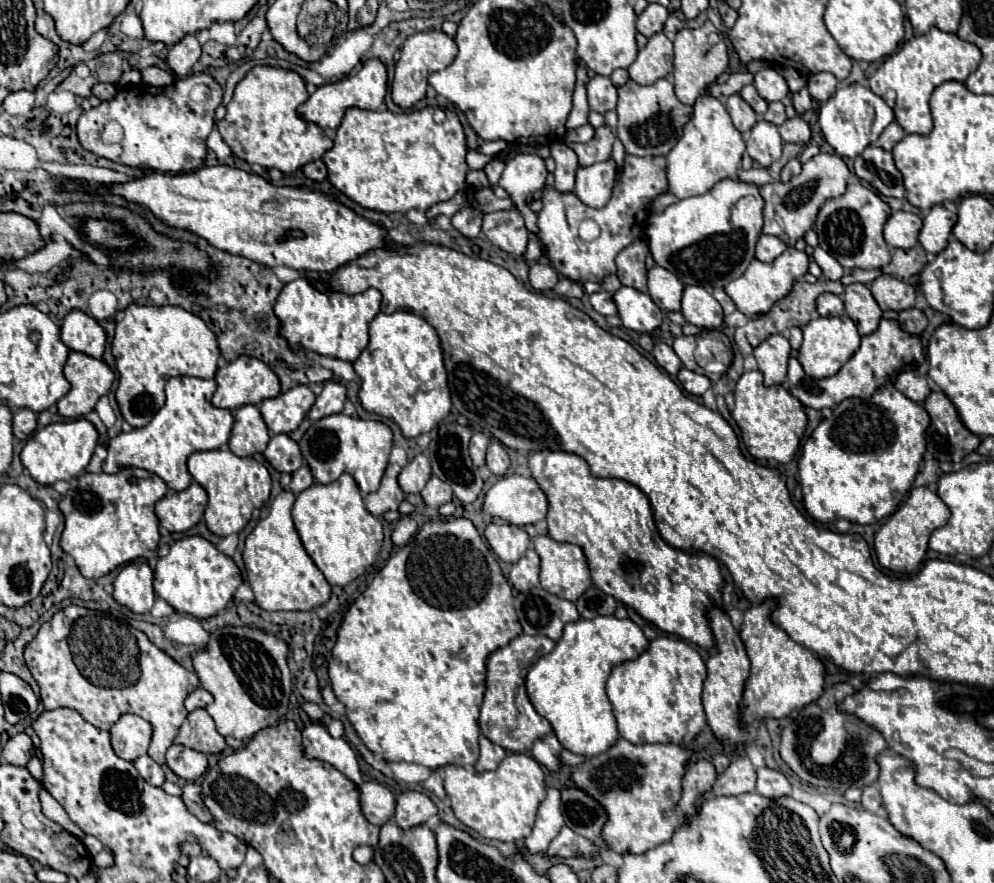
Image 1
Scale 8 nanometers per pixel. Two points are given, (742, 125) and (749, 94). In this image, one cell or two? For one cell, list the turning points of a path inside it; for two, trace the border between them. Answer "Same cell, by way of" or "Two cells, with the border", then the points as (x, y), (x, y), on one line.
Two cells, with the border (739, 94), (760, 117)

